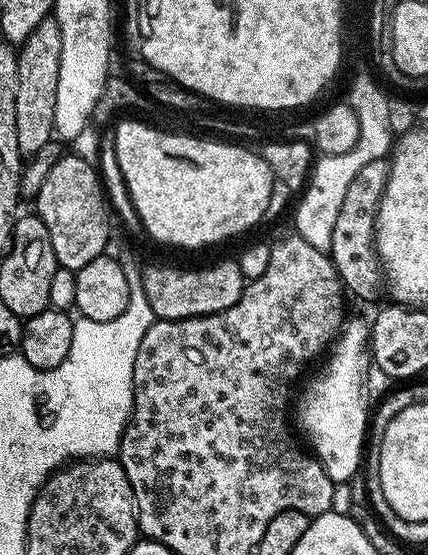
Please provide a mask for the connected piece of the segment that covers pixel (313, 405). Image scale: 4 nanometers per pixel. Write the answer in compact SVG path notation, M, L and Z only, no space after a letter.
M347 318L325 359L322 372L312 376L299 395L297 392L292 419L296 427L298 422L304 443L306 438L305 446L322 466L324 473L328 473L334 484L346 485L357 471L359 474L363 466L364 444L368 439L368 416L372 411L370 395L366 392L366 378L372 372L370 327L367 320L365 323L362 319Z

